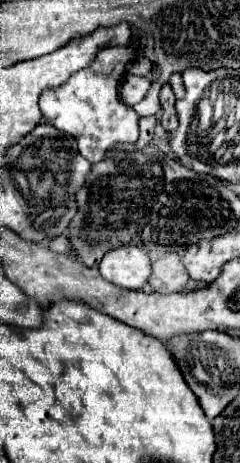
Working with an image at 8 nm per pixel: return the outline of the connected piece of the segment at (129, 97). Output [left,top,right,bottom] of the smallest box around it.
[120,74,150,106]

